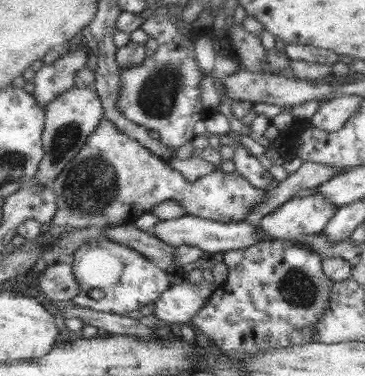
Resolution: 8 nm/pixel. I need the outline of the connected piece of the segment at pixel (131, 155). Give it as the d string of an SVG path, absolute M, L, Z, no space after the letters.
M108 119L90 135L89 142L80 150L64 175L56 179L52 190L58 197L61 209L51 226L86 228L127 225L150 213L165 201L177 201L188 216L198 216L222 223L250 220L250 210L266 201L266 190L250 184L236 171L224 173L213 170L192 183L168 160L159 159L152 150L133 139Z

